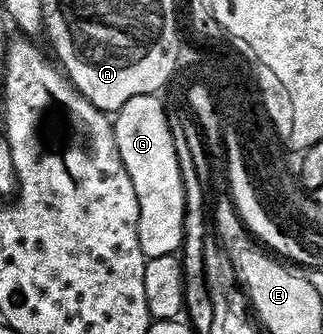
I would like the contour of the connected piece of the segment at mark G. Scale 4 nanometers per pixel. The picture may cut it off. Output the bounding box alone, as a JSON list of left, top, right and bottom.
[112,94,186,258]

